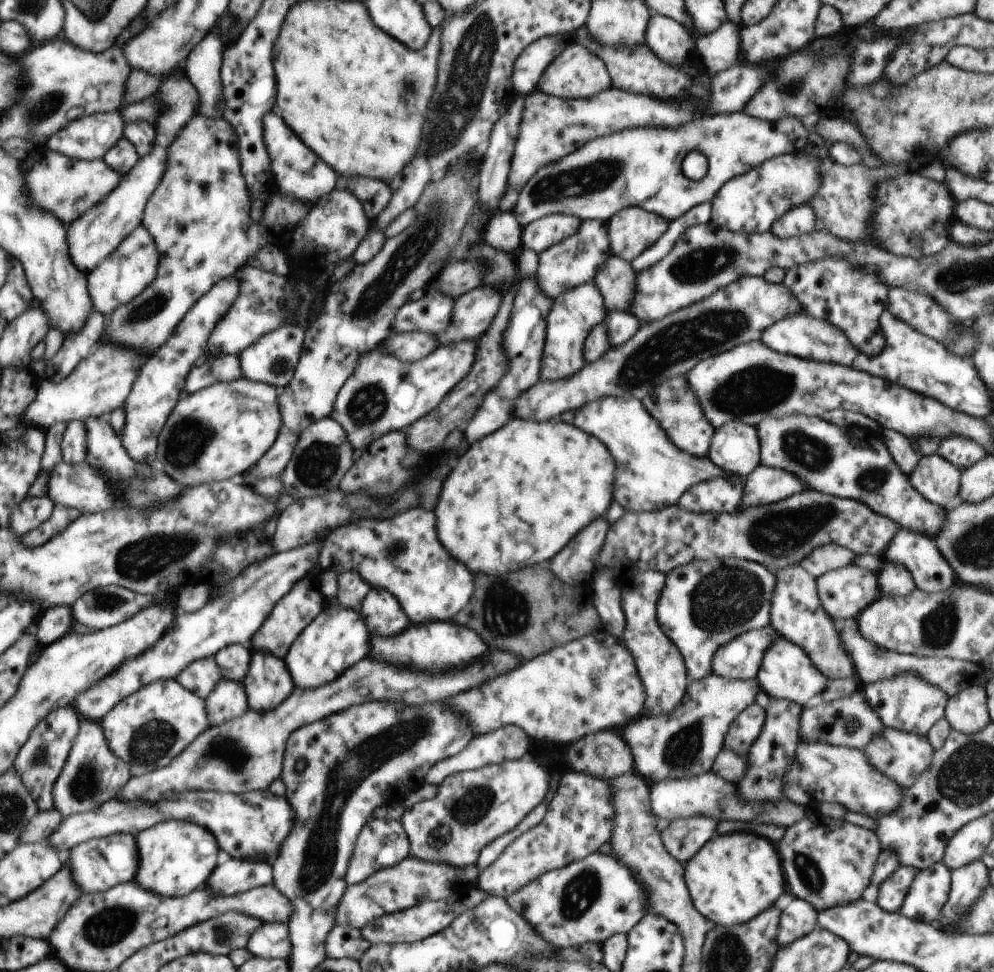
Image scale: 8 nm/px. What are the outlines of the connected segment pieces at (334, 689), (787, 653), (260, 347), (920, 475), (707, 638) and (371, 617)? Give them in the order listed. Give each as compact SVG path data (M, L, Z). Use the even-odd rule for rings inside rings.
M490 652L486 658L462 666L454 672L430 676L416 670L388 666L376 660L360 660L352 668L348 668L340 678L334 682L320 686L320 688L302 690L294 687L288 698L271 711L252 711L248 709L242 716L226 721L218 726L210 727L199 734L196 742L183 750L180 758L172 762L172 766L165 766L136 778L124 786L118 794L119 799L132 801L158 802L167 800L168 796L187 790L222 790L222 792L236 792L242 794L248 790L270 790L270 784L278 780L278 772L283 770L283 758L286 743L294 730L322 720L330 714L342 712L350 706L368 702L368 700L394 700L404 706L424 706L432 700L442 700L446 696L464 692L468 688L483 685L494 674L506 674L508 670L518 668L520 658L510 652Z
M778 637L763 652L763 659L757 674L760 690L774 699L786 699L799 704L802 708L812 696L822 694L828 679L813 664L811 658L793 642Z
M292 324L280 325L276 330L263 334L254 345L248 346L238 354L243 376L254 382L268 383L275 388L285 387L294 376L303 349L304 337L304 329Z
M938 453L923 456L909 474L911 485L926 499L939 507L948 506L958 494L961 471Z
M730 557L695 560L665 574L665 585L658 599L656 617L662 632L682 653L689 680L703 679L711 672L712 657L720 646L746 631L764 629L771 622L771 598L777 583L776 575L761 564Z
M374 587L367 592L359 612L372 636L392 637L412 624L393 594Z

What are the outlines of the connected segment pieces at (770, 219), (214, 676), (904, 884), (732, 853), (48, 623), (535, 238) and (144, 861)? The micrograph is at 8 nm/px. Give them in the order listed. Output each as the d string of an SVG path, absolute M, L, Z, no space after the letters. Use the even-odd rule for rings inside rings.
M805 150L796 154L780 155L762 162L746 174L731 178L718 189L711 200L711 221L719 227L737 233L763 233L787 210L809 204L811 196L819 189L820 161Z
M210 655L208 658L194 661L188 665L174 680L206 700L207 696L215 690L216 683L221 679L218 663L214 655Z
M900 866L883 883L879 884L876 903L889 913L900 913L900 909L910 885L917 877L919 869L913 866Z
M748 831L714 836L684 866L683 877L695 909L725 927L743 925L788 891L775 843Z
M56 606L44 612L44 618L40 618L38 626L30 626L28 632L32 632L42 644L50 644L60 640L64 634L70 632L72 626L72 612L66 606Z
M551 214L523 227L522 247L538 254L576 234L581 220L567 214Z
M164 821L135 836L139 849L139 868L133 878L144 890L165 897L183 897L204 887L217 868L220 846L211 830L196 823Z

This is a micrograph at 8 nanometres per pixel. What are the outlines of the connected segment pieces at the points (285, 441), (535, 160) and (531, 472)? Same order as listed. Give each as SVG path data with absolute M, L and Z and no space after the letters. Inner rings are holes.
M283 427L271 447L261 456L258 464L248 470L248 474L244 474L241 478L251 481L252 479L280 475L292 458L293 448L299 441L299 436L300 434L297 432L288 431Z
M614 87L585 99L563 99L535 90L524 97L522 114L507 180L507 193L499 202L502 213L513 214L520 191L539 168L563 159L588 141L607 137L616 130L630 126L678 126L680 120L688 122L696 116L702 116L700 108L690 104L660 102L656 98L636 96Z
M510 420L490 436L470 444L444 478L436 502L436 530L439 541L468 570L484 574L504 574L534 566L556 556L584 526L606 514L612 502L614 460L606 446L564 422L524 422Z

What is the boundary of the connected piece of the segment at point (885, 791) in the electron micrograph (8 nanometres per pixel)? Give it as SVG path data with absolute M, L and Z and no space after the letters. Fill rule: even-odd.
M800 741L797 744L794 760L791 760L783 774L782 785L783 794L800 803L810 796L810 804L838 803L848 811L870 817L891 815L900 809L905 790L869 763L869 756L862 749L820 741Z

